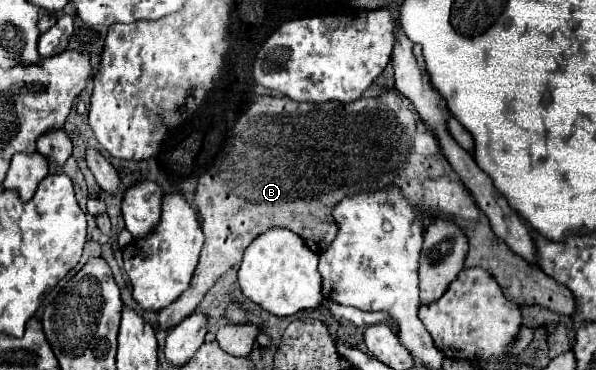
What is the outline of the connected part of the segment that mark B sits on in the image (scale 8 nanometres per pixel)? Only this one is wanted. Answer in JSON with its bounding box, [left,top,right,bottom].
[157,89,577,331]

